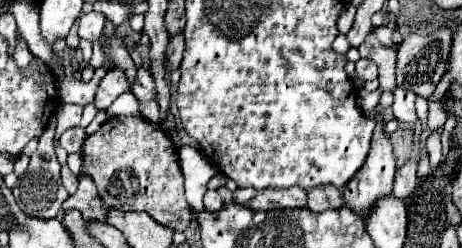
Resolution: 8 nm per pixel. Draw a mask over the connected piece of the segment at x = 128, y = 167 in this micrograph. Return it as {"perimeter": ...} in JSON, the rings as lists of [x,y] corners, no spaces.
{"perimeter":[[[140,114],[110,118],[102,128],[88,136],[82,148],[80,176],[90,176],[100,198],[110,208],[140,210],[158,224],[184,232],[192,218],[192,208],[184,196],[184,176],[168,136],[158,124],[144,120]]]}

